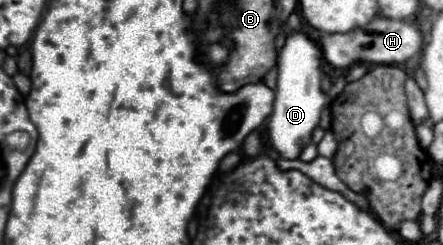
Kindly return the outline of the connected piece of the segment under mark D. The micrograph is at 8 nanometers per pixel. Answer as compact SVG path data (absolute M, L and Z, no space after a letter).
M290 31L286 35L284 47L278 51L278 83L274 109L268 121L268 133L272 147L284 159L296 159L300 151L310 143L312 129L318 125L322 111L330 105L330 99L320 89L322 79L322 51L316 41L312 41L302 31Z

